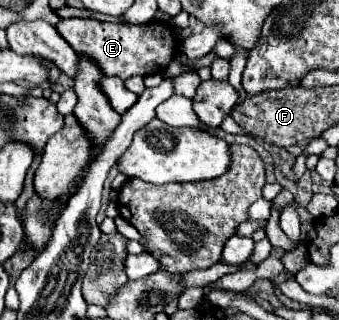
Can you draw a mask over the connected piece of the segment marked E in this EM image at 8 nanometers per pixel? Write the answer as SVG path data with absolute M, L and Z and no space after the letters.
M72 17L56 23L56 31L70 43L70 47L80 57L94 61L102 73L116 75L120 79L128 79L132 75L150 75L152 67L154 73L166 69L178 45L170 25L162 21L152 21L146 25L128 25Z

